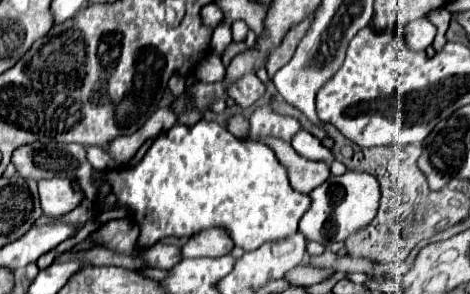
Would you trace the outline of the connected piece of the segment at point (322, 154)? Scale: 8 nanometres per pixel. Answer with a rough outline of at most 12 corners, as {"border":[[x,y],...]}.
{"border":[[296,133],[292,147],[312,161],[334,161],[332,149],[308,133]]}

